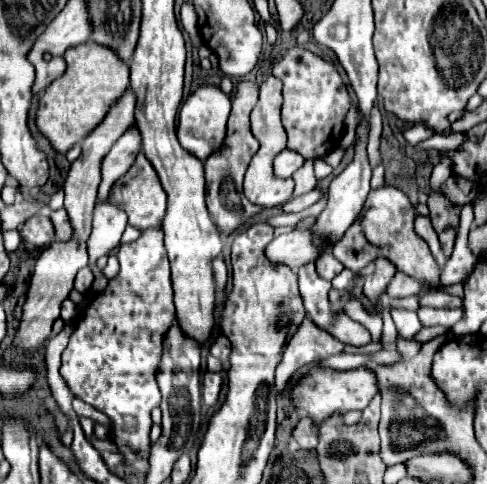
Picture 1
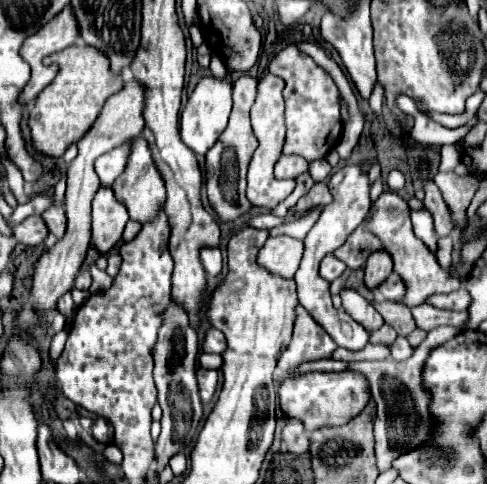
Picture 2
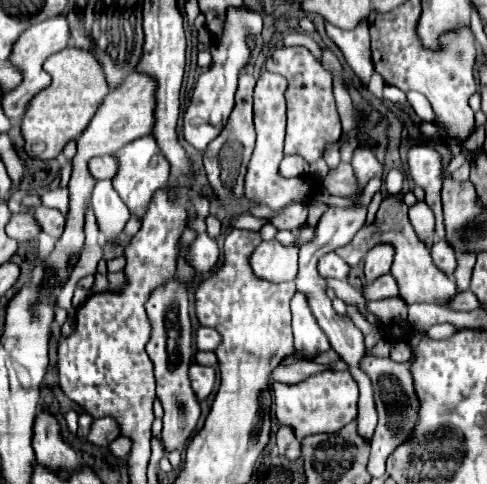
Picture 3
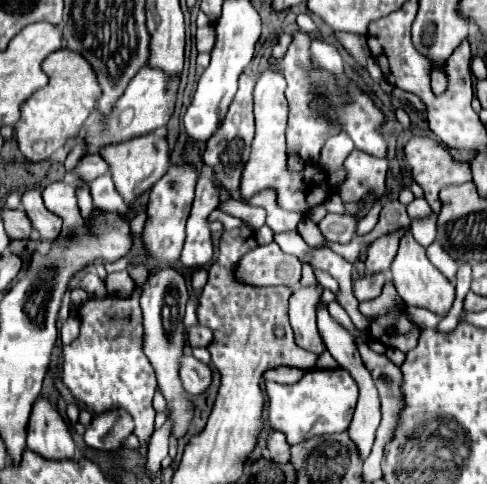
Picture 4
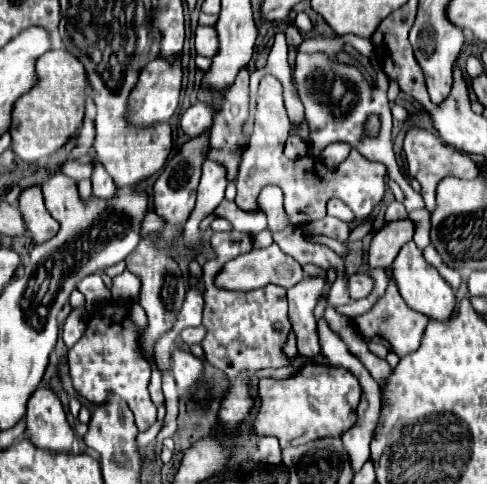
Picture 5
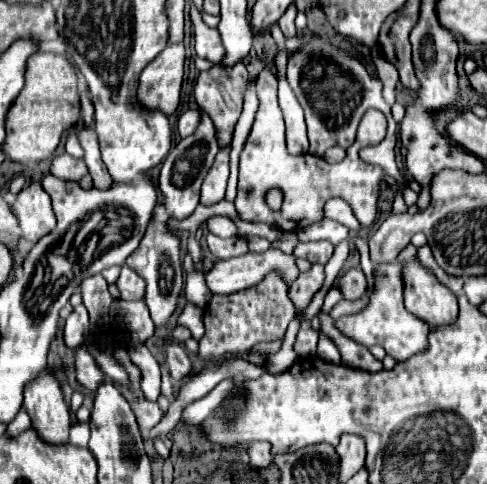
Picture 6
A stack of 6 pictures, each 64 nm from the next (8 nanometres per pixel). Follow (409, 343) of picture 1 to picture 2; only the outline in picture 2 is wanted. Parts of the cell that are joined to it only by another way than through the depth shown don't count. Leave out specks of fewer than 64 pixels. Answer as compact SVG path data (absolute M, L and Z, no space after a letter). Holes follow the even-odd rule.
M398 336L398 338L394 340L394 344L390 346L390 352L392 352L392 358L394 358L394 360L406 360L408 356L412 356L414 348L408 344L408 340L406 340L404 336Z

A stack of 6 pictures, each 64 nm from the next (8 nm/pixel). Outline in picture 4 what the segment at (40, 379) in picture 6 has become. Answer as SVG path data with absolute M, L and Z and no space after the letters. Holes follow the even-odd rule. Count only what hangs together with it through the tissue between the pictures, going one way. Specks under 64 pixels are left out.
M38 396L36 404L32 406L26 444L44 458L58 460L74 456L76 446L70 428L60 416L56 404L46 396Z

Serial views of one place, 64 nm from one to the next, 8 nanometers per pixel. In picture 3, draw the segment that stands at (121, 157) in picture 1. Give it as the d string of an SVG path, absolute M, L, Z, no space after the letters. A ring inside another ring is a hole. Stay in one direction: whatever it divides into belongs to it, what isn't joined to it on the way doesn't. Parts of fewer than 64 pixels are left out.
M96 156L88 162L88 172L96 180L112 178L116 174L116 168L118 168L118 162L112 156Z

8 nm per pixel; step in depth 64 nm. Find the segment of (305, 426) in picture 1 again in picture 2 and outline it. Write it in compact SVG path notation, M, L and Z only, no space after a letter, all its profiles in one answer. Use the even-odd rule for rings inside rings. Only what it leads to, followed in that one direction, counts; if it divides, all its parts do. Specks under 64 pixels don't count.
M290 420L284 426L284 430L282 430L282 444L292 454L304 454L304 452L308 452L310 442L308 442L308 436L304 432L304 426L300 422L296 422L296 420Z

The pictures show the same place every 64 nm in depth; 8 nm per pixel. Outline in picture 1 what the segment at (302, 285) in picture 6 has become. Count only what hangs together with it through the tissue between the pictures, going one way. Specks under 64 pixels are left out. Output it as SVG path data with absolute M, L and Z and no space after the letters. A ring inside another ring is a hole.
M304 318L300 328L296 328L294 336L290 338L282 362L276 368L276 390L284 392L294 372L308 368L308 364L316 364L324 356L342 354L342 350L344 350L342 342L332 338L310 318Z

